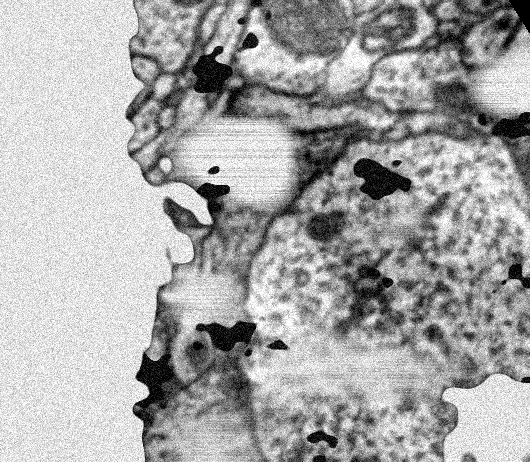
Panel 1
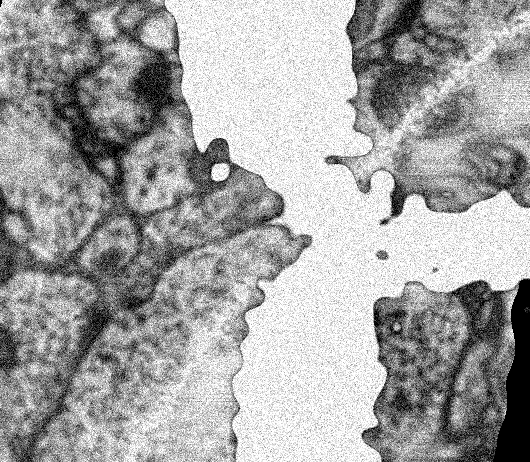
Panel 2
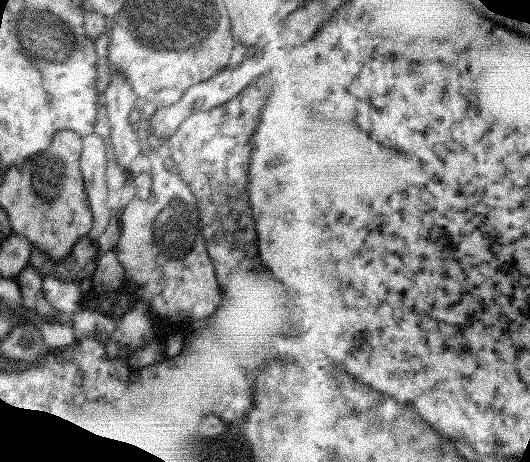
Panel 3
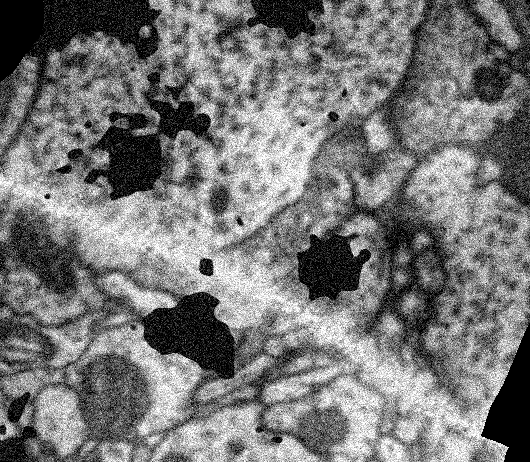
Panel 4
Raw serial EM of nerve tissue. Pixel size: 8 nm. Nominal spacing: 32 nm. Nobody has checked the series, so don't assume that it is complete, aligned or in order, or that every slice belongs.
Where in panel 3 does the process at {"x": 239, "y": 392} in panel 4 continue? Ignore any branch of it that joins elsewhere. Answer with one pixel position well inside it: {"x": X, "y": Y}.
{"x": 103, "y": 127}

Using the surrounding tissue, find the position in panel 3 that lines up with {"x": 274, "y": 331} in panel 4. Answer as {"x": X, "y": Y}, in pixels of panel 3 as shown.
{"x": 155, "y": 166}

